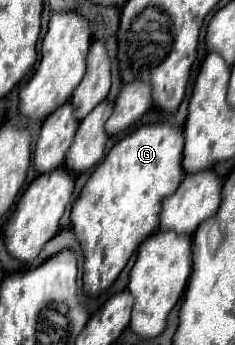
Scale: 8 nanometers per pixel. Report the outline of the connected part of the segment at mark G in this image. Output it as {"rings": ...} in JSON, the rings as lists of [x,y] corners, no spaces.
{"rings":[[[151,123],[135,129],[127,137],[123,137],[119,143],[113,145],[113,149],[107,153],[103,163],[93,171],[85,187],[81,189],[79,197],[73,203],[71,209],[71,229],[83,249],[83,291],[85,295],[95,295],[113,285],[117,275],[127,265],[129,257],[135,253],[135,249],[157,231],[159,227],[159,207],[161,201],[169,195],[173,195],[179,187],[179,183],[185,177],[185,171],[181,167],[183,159],[183,129],[165,125],[165,123]]]}

